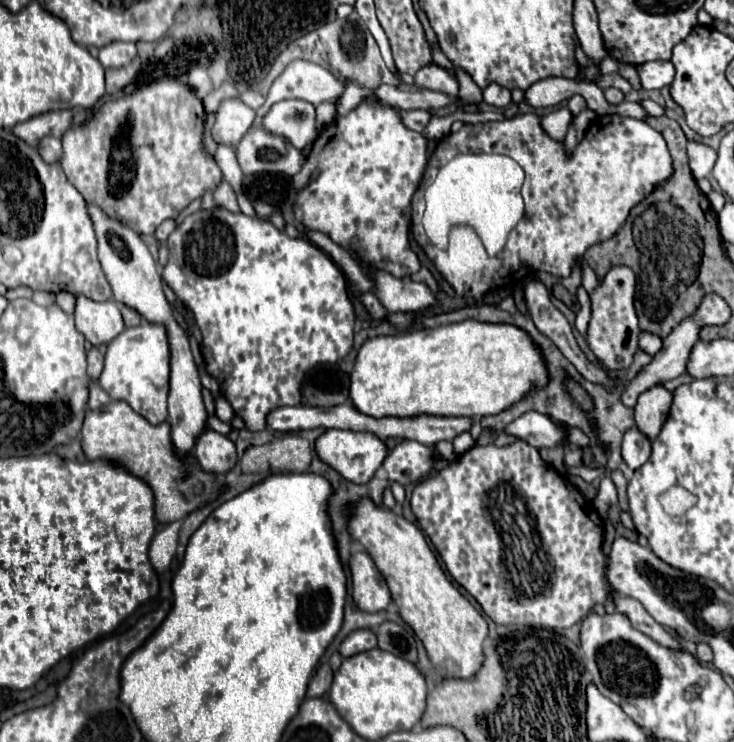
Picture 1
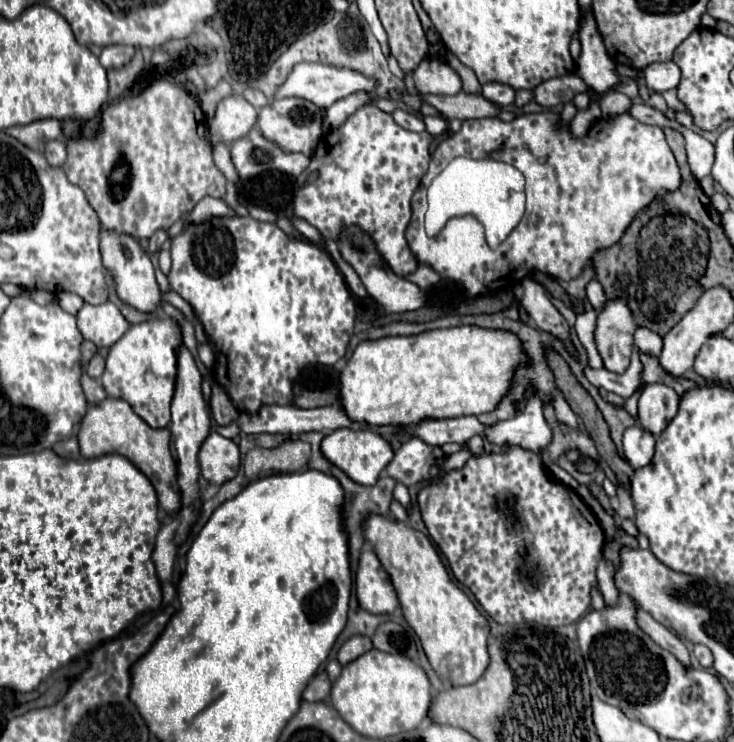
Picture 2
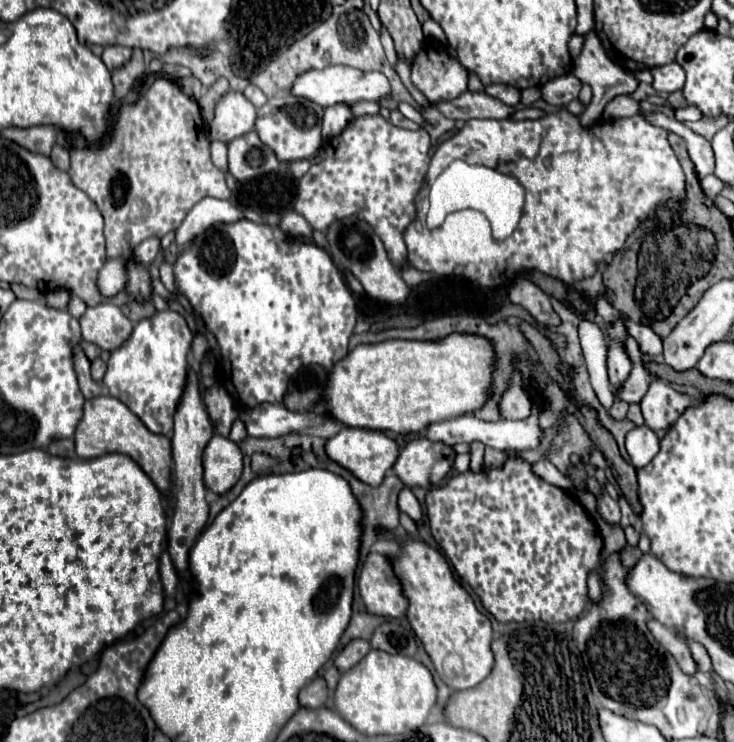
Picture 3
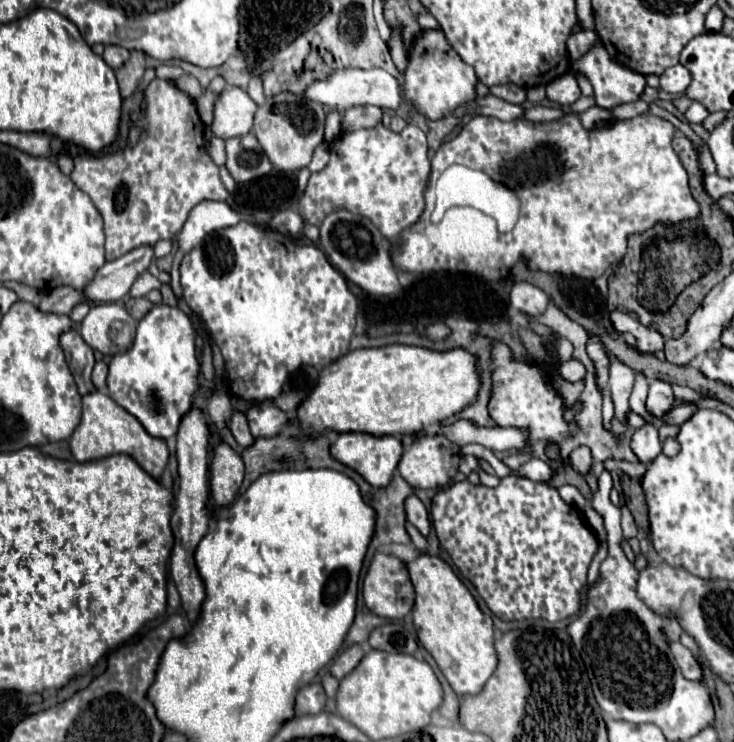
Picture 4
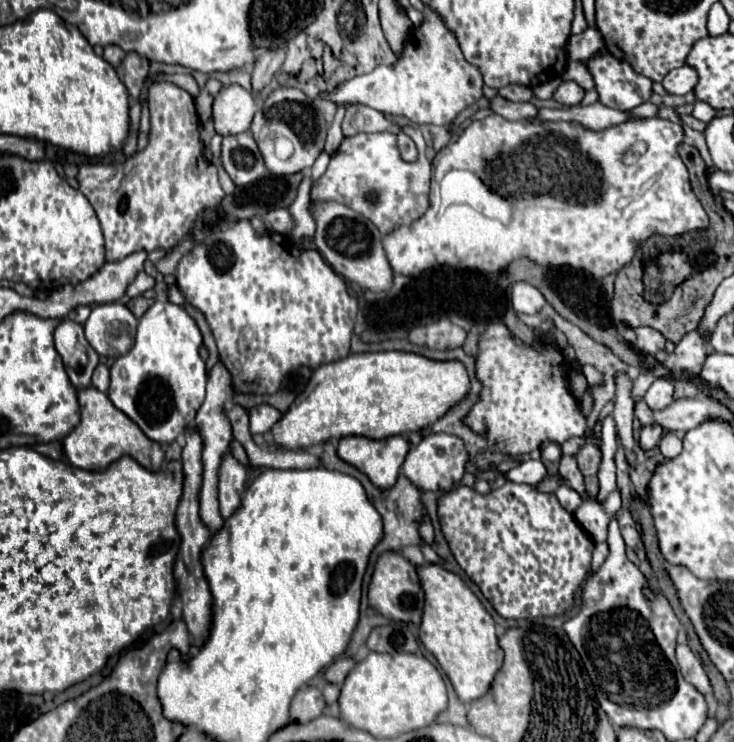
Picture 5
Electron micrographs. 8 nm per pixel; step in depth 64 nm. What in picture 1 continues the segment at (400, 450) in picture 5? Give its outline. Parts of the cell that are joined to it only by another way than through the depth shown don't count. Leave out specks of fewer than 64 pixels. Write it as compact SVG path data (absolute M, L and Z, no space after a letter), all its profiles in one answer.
M326 430L316 440L316 452L320 460L330 464L336 472L340 472L346 480L354 484L366 484L372 480L376 470L388 456L386 444L372 432L352 432L352 430Z

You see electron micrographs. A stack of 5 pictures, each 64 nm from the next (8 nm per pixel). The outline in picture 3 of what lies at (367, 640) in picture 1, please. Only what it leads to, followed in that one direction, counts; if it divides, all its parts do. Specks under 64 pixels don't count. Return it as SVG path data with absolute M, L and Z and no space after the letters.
M352 640L336 658L334 658L334 666L340 674L348 672L352 666L356 666L370 650L370 644L366 640Z

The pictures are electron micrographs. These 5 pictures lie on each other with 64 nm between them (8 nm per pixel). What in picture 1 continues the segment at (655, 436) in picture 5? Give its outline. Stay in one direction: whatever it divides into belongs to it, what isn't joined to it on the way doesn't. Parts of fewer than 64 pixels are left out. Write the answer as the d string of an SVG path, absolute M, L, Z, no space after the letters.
M638 428L626 430L624 440L622 440L622 458L628 464L628 468L632 468L632 470L640 468L642 464L648 462L650 454L652 454L650 438L644 436Z

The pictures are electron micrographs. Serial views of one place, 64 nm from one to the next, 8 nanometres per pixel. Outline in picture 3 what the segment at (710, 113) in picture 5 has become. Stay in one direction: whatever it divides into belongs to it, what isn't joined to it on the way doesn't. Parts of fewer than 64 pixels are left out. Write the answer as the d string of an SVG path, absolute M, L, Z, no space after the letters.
M687 106L684 109L676 109L674 110L674 116L680 122L698 121L703 117L701 111L695 106Z

